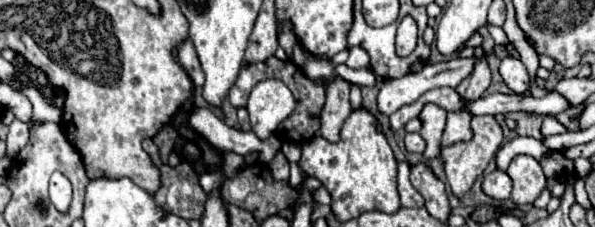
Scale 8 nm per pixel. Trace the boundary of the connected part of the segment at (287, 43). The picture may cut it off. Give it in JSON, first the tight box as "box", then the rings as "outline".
{"box":[280,22,296,58],"outline":[[[284,22],[282,24],[282,36],[280,36],[280,46],[284,48],[284,52],[286,52],[286,56],[288,58],[292,58],[292,48],[294,48],[294,42],[296,42],[296,38],[290,34],[290,22]]]}

